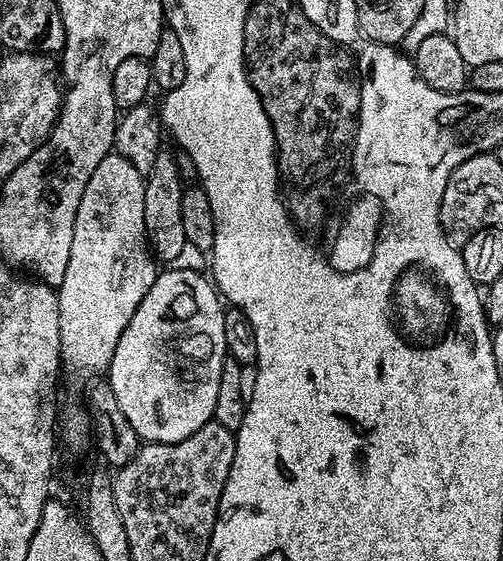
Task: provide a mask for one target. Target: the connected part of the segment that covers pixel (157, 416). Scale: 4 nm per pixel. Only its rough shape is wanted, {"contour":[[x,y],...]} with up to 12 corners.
{"contour":[[203,271],[158,272],[105,381],[143,443],[212,422],[228,358]]}

